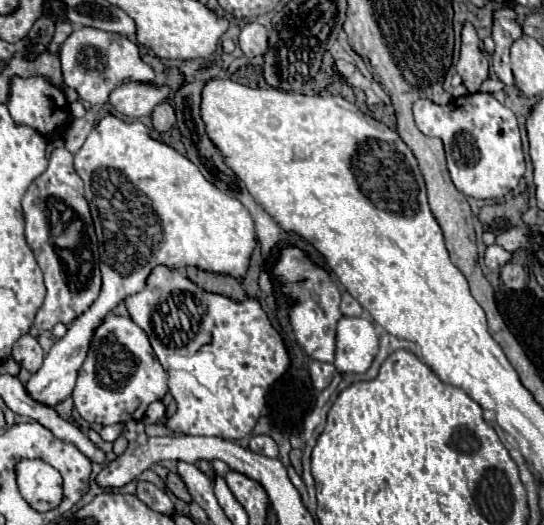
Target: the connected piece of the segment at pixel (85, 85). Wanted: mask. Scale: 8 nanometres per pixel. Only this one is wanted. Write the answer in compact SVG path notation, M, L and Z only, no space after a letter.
M76 28L60 48L64 82L78 90L80 100L90 102L90 114L98 114L102 104L106 104L108 94L118 86L118 82L142 82L154 84L154 70L140 60L138 46L120 34L106 34L104 30Z

